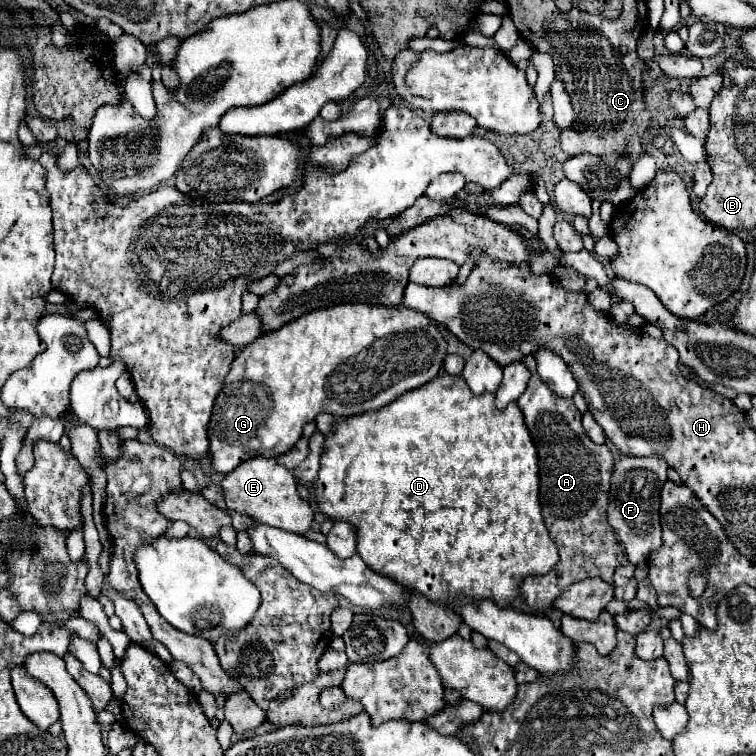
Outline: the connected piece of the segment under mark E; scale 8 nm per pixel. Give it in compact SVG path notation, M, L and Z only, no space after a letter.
M258 457L248 459L242 463L242 467L234 469L230 475L226 475L220 483L226 499L226 509L238 511L244 515L250 515L258 523L264 523L268 527L276 527L290 533L306 533L314 521L314 511L310 509L308 501L300 499L296 491L296 481L292 471L278 465L274 459Z

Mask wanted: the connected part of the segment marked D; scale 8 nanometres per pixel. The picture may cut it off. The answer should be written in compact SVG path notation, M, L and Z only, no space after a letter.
M442 375L432 379L430 383L404 393L402 397L394 399L394 403L378 409L366 411L354 417L340 417L332 427L332 435L325 438L322 457L320 457L320 471L314 487L314 499L318 509L334 519L346 521L356 531L356 549L358 555L366 561L366 565L382 575L394 575L394 579L402 579L406 587L414 587L420 595L428 597L434 603L448 603L454 595L470 595L478 599L492 599L498 607L510 607L520 597L520 583L528 575L546 575L558 563L558 549L554 541L548 537L544 527L544 519L540 515L540 501L538 501L538 457L536 447L526 431L526 423L522 419L522 411L518 411L516 403L510 403L504 411L494 407L494 395L474 395L466 385L464 377Z

